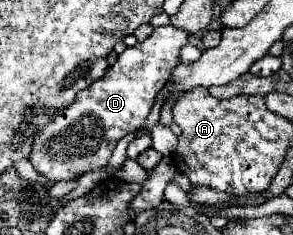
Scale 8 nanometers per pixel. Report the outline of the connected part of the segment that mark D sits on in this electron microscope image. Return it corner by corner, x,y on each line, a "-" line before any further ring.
168,24
154,28
150,38
118,54
118,60
100,80
80,90
70,106
54,112
52,120
34,132
32,152
28,156
34,170
52,182
58,182
106,166
118,140
144,126
154,96
162,90
166,72
178,66
180,48
186,44
188,36

